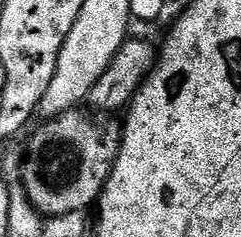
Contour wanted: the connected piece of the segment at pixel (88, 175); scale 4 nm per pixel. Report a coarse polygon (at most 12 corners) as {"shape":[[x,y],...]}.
{"shape":[[79,109],[40,122],[23,188],[44,217],[94,208],[120,136]]}

